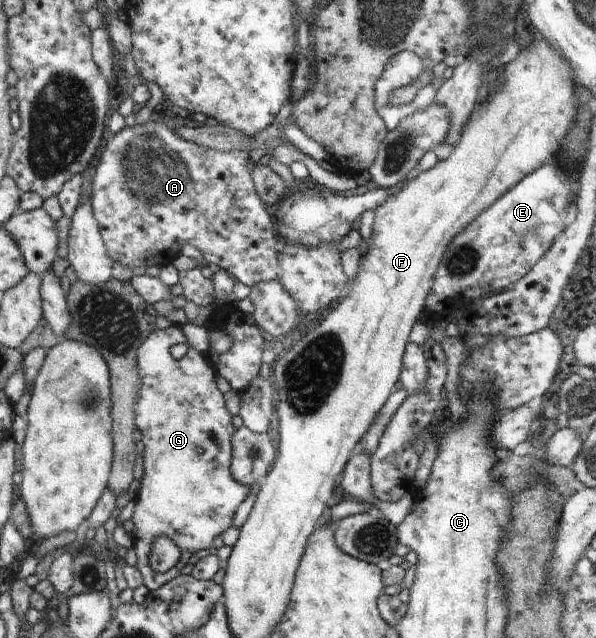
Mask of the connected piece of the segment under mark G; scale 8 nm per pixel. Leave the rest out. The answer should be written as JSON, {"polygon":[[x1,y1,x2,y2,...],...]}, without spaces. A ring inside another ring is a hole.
{"polygon":[[171,325,162,330,155,328,137,350,141,387,135,408,135,425,137,432,143,436,145,449,144,474,131,516,134,523,131,541,136,550,137,567,142,573,143,584,150,591,162,588,162,585,180,576,183,566,193,560,194,552,210,548,215,536,233,526,234,513,250,493,250,486,239,484,230,475,231,438,235,428,226,409,224,395,216,385,218,374,214,365,208,364,207,354,192,347,188,347,186,354,178,360,170,355,172,346,186,342,181,325],[160,535,169,536,181,550,181,559,176,568,165,573,157,573,149,568,148,555,154,537]]}

